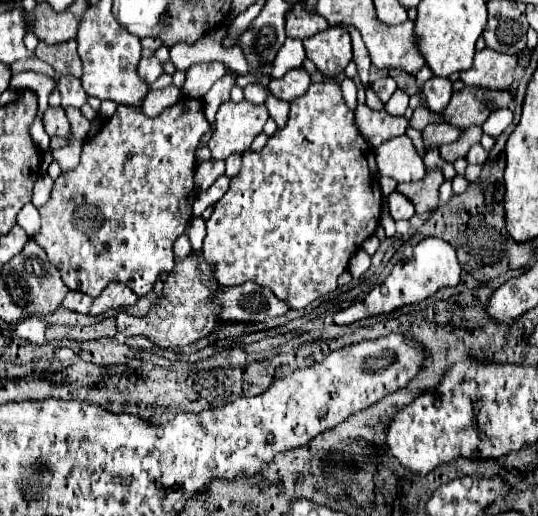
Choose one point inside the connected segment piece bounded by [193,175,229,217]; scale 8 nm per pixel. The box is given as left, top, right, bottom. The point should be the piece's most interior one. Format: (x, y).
(208, 198)

